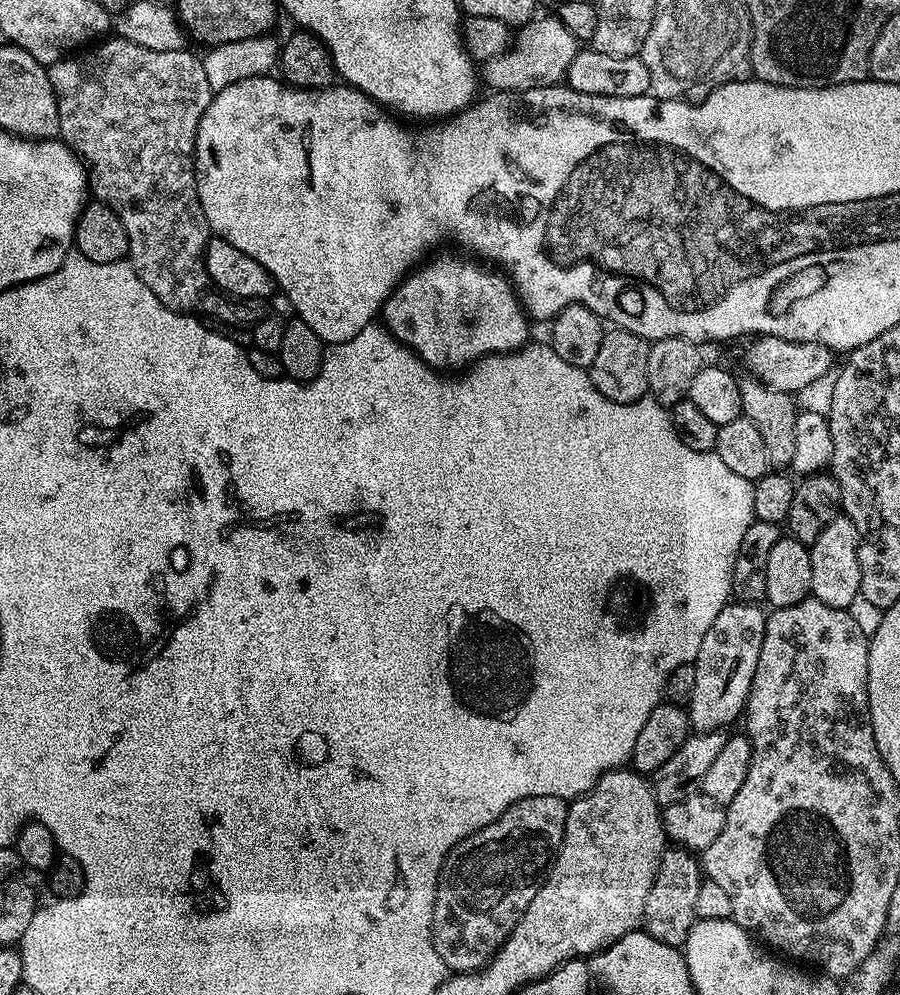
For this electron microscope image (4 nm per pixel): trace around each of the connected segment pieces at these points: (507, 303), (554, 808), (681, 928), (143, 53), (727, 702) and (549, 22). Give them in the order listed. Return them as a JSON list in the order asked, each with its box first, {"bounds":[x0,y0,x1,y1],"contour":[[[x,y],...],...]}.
[{"bounds":[382,256,530,370],"contour":[[[436,256],[429,264],[422,264],[409,271],[392,289],[382,309],[382,324],[394,340],[399,340],[412,355],[421,357],[429,368],[436,370],[441,367],[439,364],[457,364],[464,370],[483,357],[514,352],[529,343],[530,320],[507,275],[487,272],[483,263],[464,264],[460,256]]]},{"bounds":[432,796,568,974],"contour":[[[531,796],[514,802],[514,806],[510,806],[497,820],[490,822],[490,826],[470,834],[450,849],[440,868],[432,911],[432,945],[436,956],[442,958],[445,969],[456,974],[478,972],[496,955],[504,944],[504,939],[520,919],[522,908],[519,903],[512,904],[512,891],[519,884],[530,883],[536,875],[539,877],[549,867],[564,836],[567,813],[568,804],[556,796]]]},{"bounds":[643,846,702,946],"contour":[[[679,846],[665,847],[660,855],[660,865],[656,867],[656,877],[650,886],[650,894],[644,907],[643,927],[658,942],[673,946],[683,946],[698,917],[696,903],[702,879],[702,864],[689,849]]]},{"bounds":[47,39,214,314],"contour":[[[113,39],[47,65],[58,106],[58,136],[80,157],[86,169],[87,191],[116,211],[126,230],[128,256],[138,278],[167,308],[192,314],[207,302],[210,289],[203,257],[210,236],[196,197],[194,157],[198,122],[202,122],[214,90],[206,79],[203,59],[191,50],[148,50],[128,40]]]},{"bounds":[686,602,766,734],"contour":[[[730,602],[726,607],[718,614],[718,618],[714,618],[714,622],[710,626],[710,630],[706,630],[706,638],[702,638],[702,646],[698,650],[696,659],[694,661],[696,666],[696,673],[694,674],[694,690],[690,694],[688,703],[686,705],[686,711],[688,714],[688,723],[693,733],[699,734],[702,732],[719,732],[727,729],[727,724],[732,724],[741,719],[744,705],[748,703],[748,695],[752,689],[752,679],[754,678],[754,670],[758,666],[758,654],[760,653],[760,647],[762,646],[762,638],[764,637],[764,621],[766,619],[765,609],[760,609],[761,605],[756,602]]]},{"bounds":[482,15,578,92],"contour":[[[555,15],[545,20],[533,19],[515,33],[507,52],[487,61],[482,68],[482,80],[496,92],[525,92],[541,86],[556,86],[567,77],[570,62],[574,62],[578,41]]]}]

